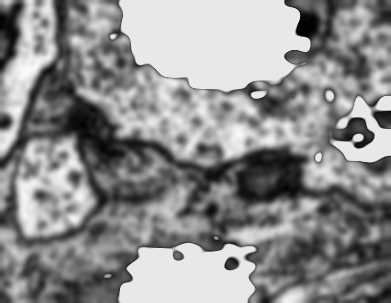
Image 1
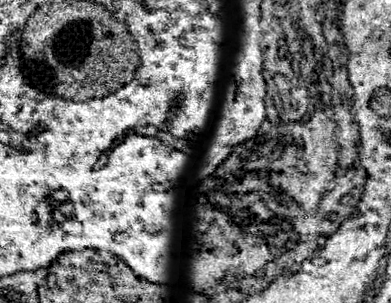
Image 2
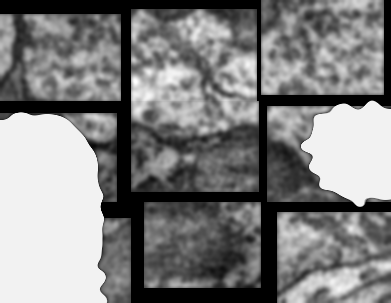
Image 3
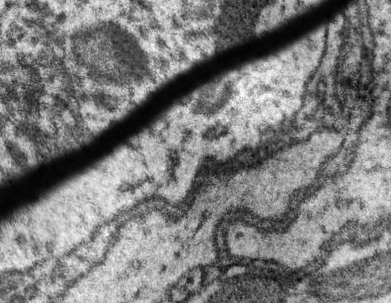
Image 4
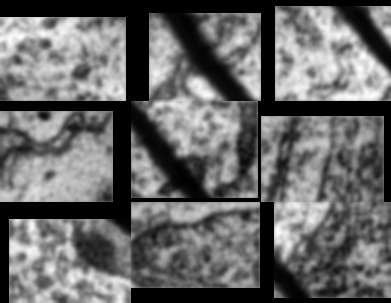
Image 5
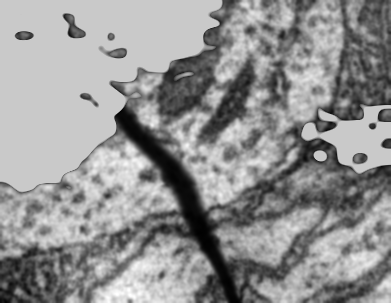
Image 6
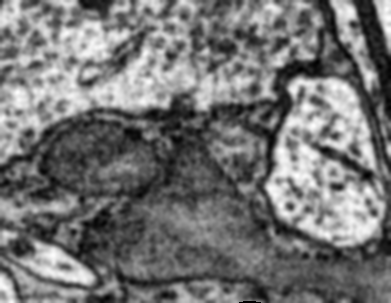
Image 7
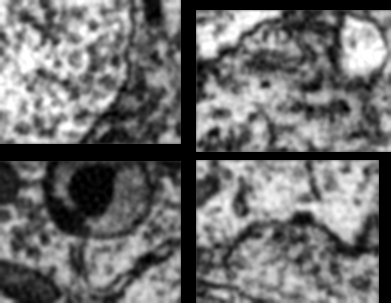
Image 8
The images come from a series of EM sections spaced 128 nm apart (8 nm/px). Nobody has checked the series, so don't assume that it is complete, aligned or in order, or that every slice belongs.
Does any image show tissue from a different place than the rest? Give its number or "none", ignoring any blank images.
none

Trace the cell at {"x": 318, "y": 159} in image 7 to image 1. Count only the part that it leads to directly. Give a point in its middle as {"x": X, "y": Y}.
{"x": 54, "y": 195}

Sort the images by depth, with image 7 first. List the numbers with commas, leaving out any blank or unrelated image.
7, 3, 1, 8, 2, 5, 6, 4

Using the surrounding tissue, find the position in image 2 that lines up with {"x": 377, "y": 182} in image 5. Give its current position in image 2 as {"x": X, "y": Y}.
{"x": 330, "y": 76}

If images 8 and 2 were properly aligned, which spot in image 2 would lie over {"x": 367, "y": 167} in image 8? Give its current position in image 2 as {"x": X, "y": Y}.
{"x": 160, "y": 180}

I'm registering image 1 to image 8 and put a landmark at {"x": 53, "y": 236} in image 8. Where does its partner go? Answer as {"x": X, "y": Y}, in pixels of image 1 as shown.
{"x": 333, "y": 68}

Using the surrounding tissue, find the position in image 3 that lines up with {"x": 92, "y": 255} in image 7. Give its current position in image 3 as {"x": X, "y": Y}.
{"x": 282, "y": 278}

